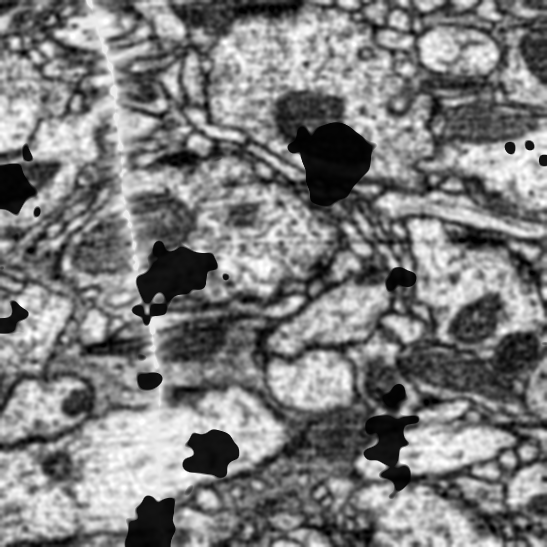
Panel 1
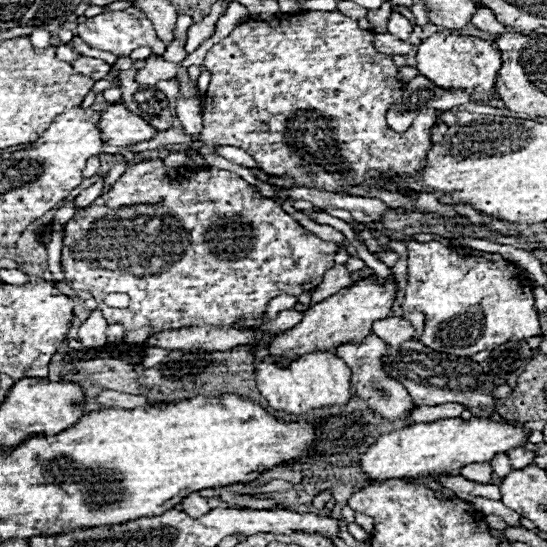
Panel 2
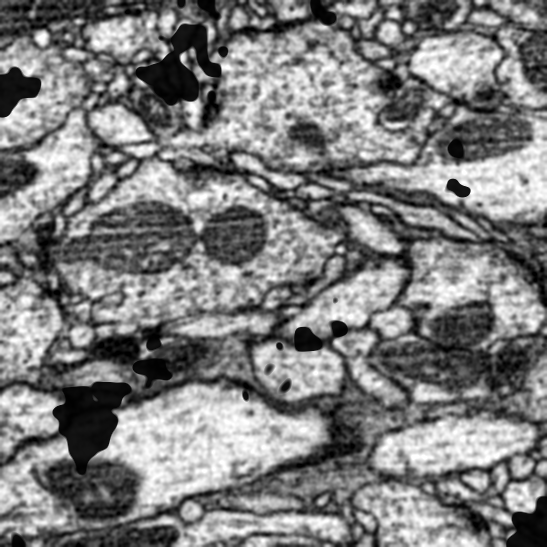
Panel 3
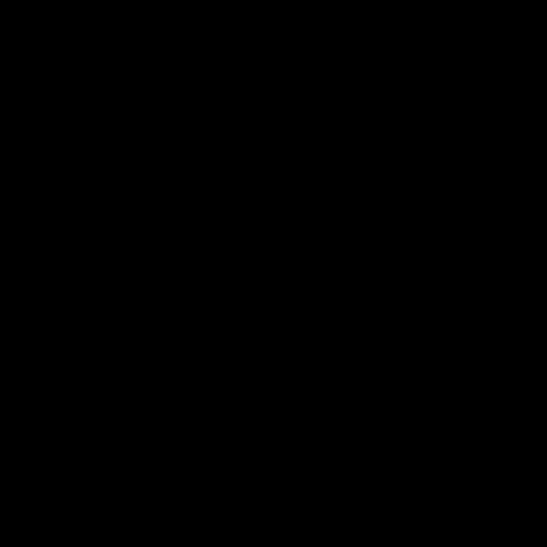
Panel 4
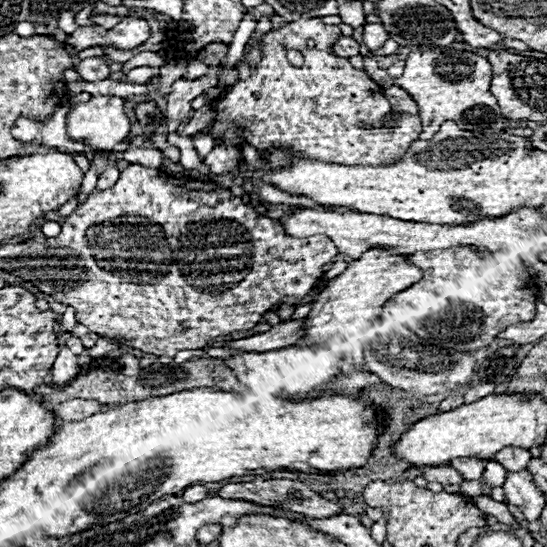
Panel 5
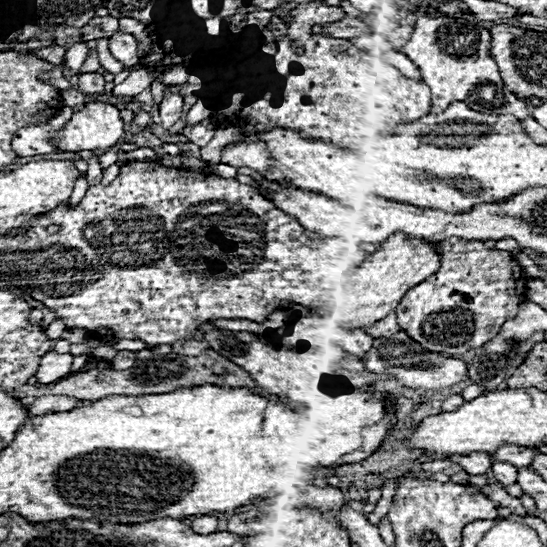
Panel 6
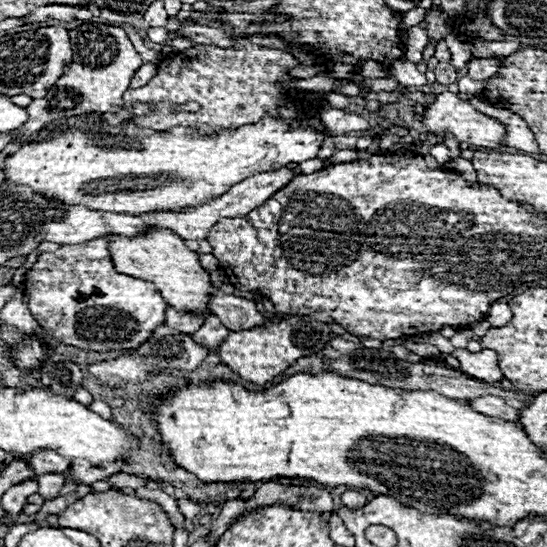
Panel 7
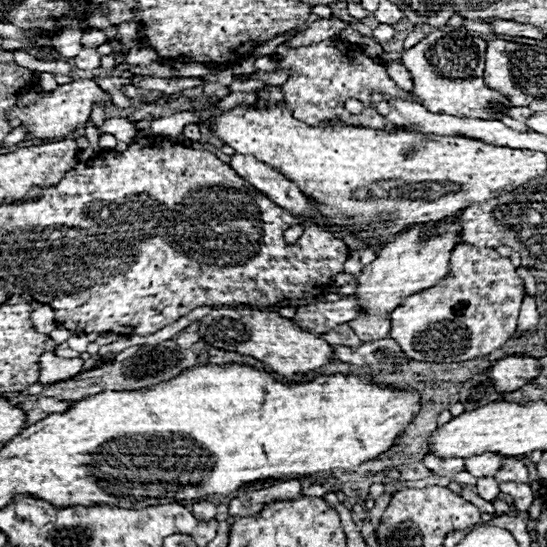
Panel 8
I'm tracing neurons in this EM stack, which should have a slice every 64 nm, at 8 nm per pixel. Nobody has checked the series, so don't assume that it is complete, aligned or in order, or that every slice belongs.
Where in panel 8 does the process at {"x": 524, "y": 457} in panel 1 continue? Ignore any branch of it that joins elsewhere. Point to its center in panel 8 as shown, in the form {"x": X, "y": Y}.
{"x": 488, "y": 464}

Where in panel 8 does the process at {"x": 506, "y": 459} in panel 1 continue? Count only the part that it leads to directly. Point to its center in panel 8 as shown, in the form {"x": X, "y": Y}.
{"x": 488, "y": 489}

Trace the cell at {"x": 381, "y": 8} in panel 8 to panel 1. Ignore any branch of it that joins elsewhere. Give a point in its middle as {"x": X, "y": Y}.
{"x": 398, "y": 19}

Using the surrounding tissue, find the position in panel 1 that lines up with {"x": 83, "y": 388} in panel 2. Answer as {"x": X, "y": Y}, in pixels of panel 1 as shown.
{"x": 81, "y": 388}

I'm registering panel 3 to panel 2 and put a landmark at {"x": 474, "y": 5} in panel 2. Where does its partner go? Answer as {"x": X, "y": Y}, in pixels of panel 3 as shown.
{"x": 474, "y": 2}

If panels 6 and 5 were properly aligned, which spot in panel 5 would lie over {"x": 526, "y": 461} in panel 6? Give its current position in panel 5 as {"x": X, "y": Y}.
{"x": 516, "y": 465}

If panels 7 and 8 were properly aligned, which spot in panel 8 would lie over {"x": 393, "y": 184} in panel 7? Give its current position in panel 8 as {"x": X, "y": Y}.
{"x": 156, "y": 173}

